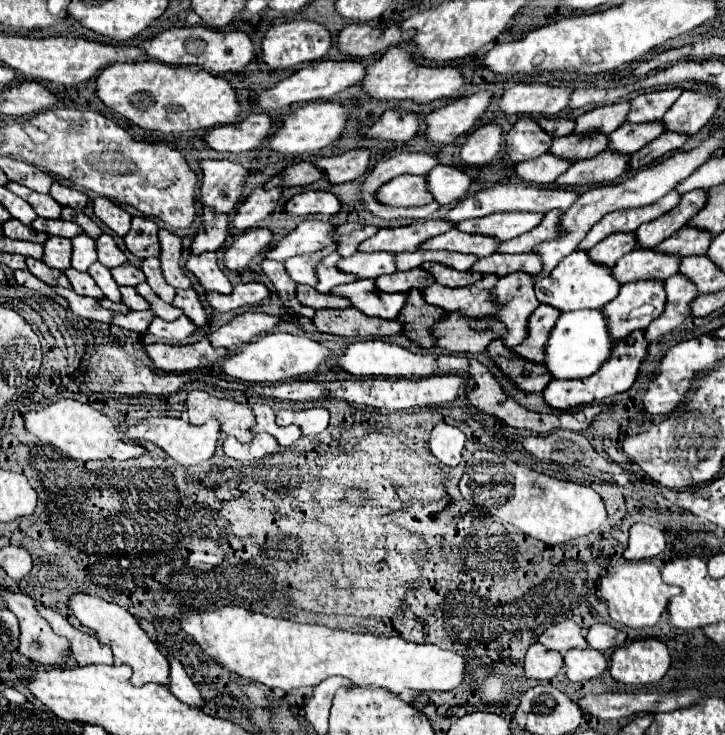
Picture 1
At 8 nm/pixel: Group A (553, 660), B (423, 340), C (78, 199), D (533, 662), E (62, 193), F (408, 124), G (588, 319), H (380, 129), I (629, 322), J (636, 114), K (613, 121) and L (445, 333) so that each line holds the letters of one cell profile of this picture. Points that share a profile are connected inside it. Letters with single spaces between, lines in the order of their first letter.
A D
B
C E
F H
G
I
J
K
L

